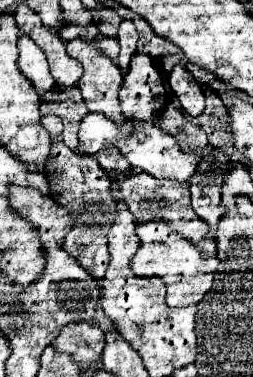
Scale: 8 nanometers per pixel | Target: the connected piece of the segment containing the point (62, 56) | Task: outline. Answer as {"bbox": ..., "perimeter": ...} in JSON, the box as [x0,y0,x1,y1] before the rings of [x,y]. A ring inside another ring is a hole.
{"bbox":[41,34,83,86],"perimeter":[[[53,34],[51,40],[45,42],[41,48],[47,54],[55,82],[59,86],[75,86],[83,74],[83,68],[81,68],[81,64],[77,64],[77,60],[67,56],[65,44],[61,42],[61,38],[57,34]]]}

